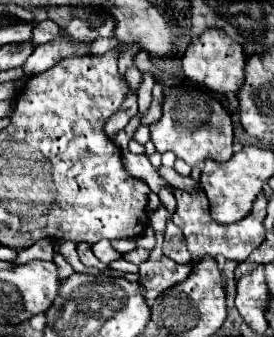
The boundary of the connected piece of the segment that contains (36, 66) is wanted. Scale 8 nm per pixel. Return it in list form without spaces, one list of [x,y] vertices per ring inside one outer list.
[[[62,36],[54,42],[48,44],[38,44],[36,50],[28,56],[28,60],[24,62],[24,72],[28,76],[32,74],[40,74],[48,68],[52,68],[56,62],[60,62],[62,58],[68,56],[84,56],[90,54],[90,44],[88,46],[80,46],[80,44],[68,44],[68,40]]]

